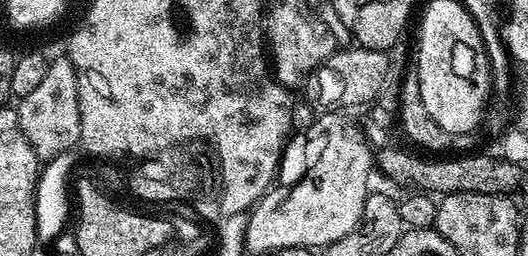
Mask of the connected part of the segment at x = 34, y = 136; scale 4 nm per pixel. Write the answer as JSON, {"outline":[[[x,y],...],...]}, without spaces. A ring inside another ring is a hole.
{"outline":[[[52,58],[47,64],[44,79],[37,84],[37,89],[33,89],[33,93],[22,96],[18,100],[17,110],[21,129],[40,160],[48,161],[62,151],[72,150],[79,143],[81,109],[79,108],[79,82],[75,66],[71,64],[70,59]]]}

